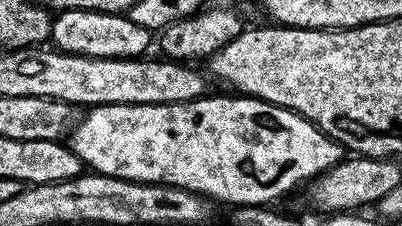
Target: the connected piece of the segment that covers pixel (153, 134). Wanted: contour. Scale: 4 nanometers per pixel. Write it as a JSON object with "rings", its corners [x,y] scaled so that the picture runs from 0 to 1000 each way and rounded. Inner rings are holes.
{"rings":[[[522,412],[500,438],[480,438],[465,456],[420,456],[418,465],[249,465],[246,473],[226,473],[206,504],[214,513],[197,535],[194,566],[187,571],[184,602],[169,615],[169,633],[226,761],[249,774],[276,774],[291,792],[316,792],[341,810],[438,819],[470,845],[485,845],[493,863],[515,867],[545,903],[550,903],[547,894],[572,898],[570,907],[595,916],[647,916],[679,903],[679,881],[692,881],[699,863],[716,858],[719,845],[736,841],[734,850],[739,850],[774,792],[784,792],[789,774],[803,774],[813,748],[851,717],[856,699],[851,637],[826,606],[816,606],[789,553],[771,540],[754,509],[739,509],[734,491],[719,491],[714,473],[692,473],[684,456],[662,456],[654,438],[595,429],[582,412],[562,416],[572,420],[530,420],[530,412]]]}

